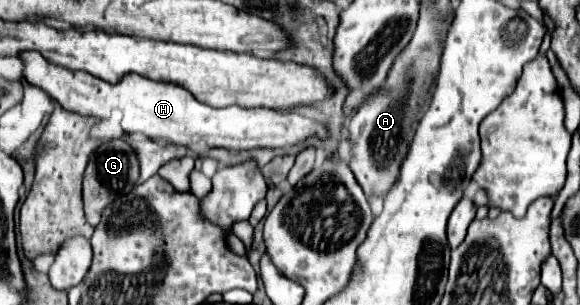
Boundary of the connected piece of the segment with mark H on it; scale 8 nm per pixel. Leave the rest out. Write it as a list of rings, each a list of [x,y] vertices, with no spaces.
[[[22,52],[24,60],[24,78],[48,92],[62,108],[78,112],[82,116],[112,118],[118,120],[122,130],[128,134],[140,132],[148,138],[168,138],[178,146],[192,148],[198,142],[208,146],[222,146],[228,150],[252,150],[260,146],[268,148],[288,148],[292,144],[304,142],[308,136],[326,138],[326,130],[312,118],[306,118],[298,112],[278,112],[272,108],[242,108],[226,106],[212,108],[204,102],[198,102],[186,88],[156,82],[142,78],[140,74],[126,74],[120,82],[110,84],[102,78],[96,78],[88,72],[60,68],[42,60],[40,52]]]

